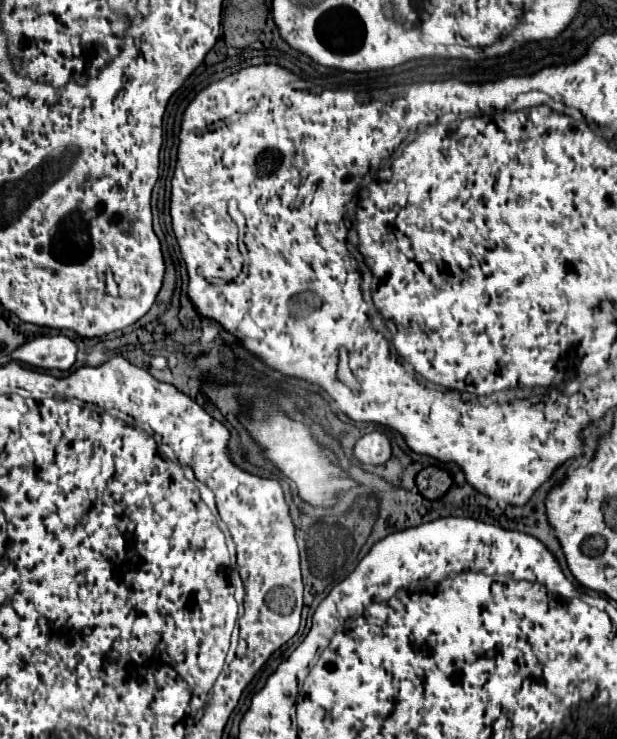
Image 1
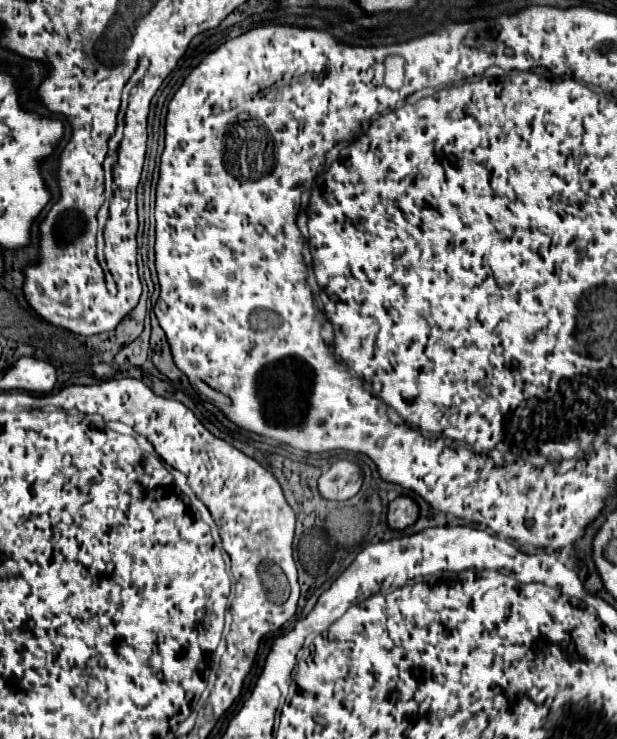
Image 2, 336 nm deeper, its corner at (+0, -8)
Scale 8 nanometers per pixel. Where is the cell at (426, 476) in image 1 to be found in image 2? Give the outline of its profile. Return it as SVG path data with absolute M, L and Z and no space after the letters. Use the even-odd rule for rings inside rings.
M396 497L390 505L388 505L388 513L386 513L386 521L388 527L394 531L404 531L406 527L410 527L414 521L418 519L418 505L408 499L408 497Z

